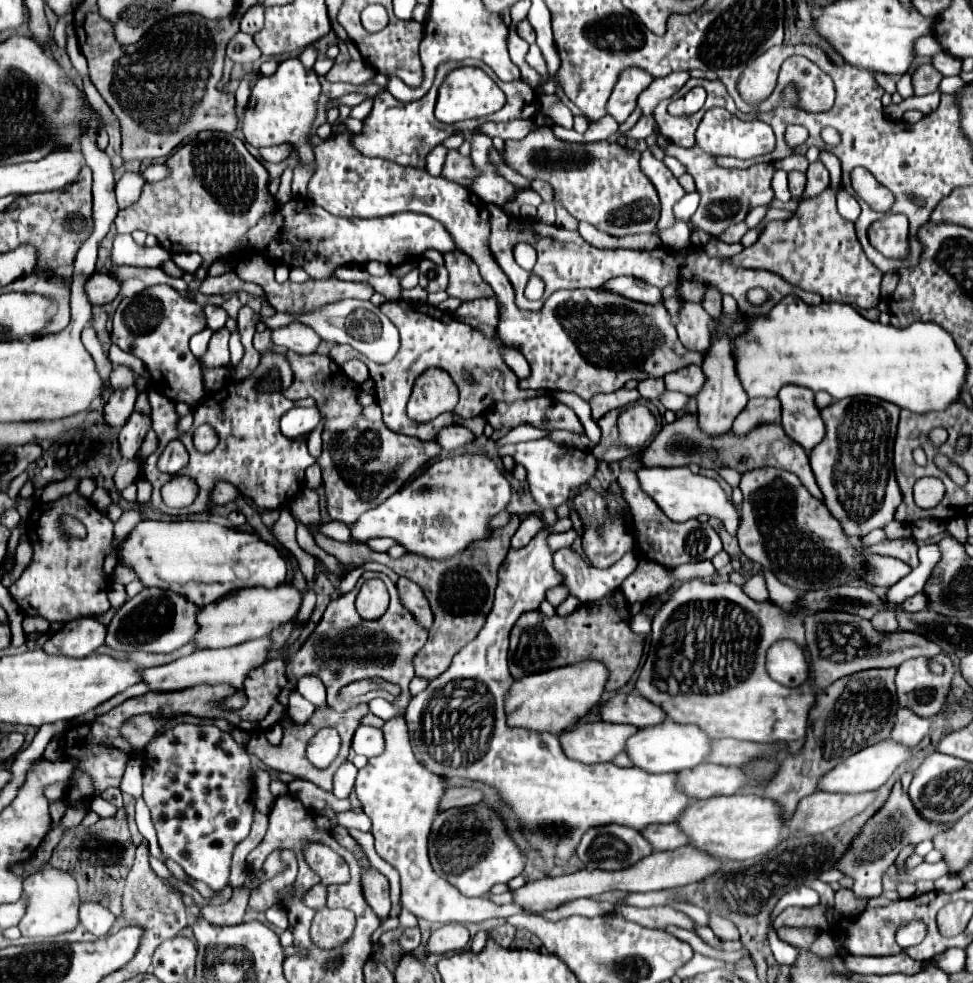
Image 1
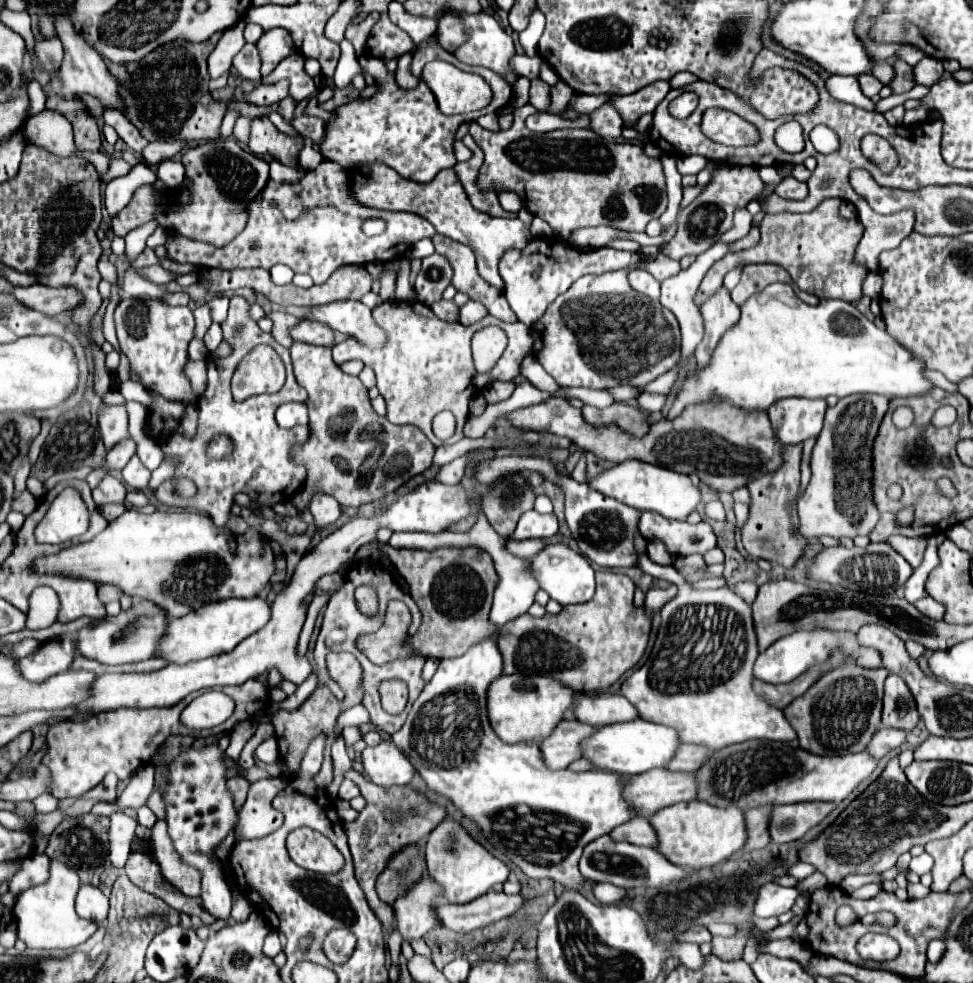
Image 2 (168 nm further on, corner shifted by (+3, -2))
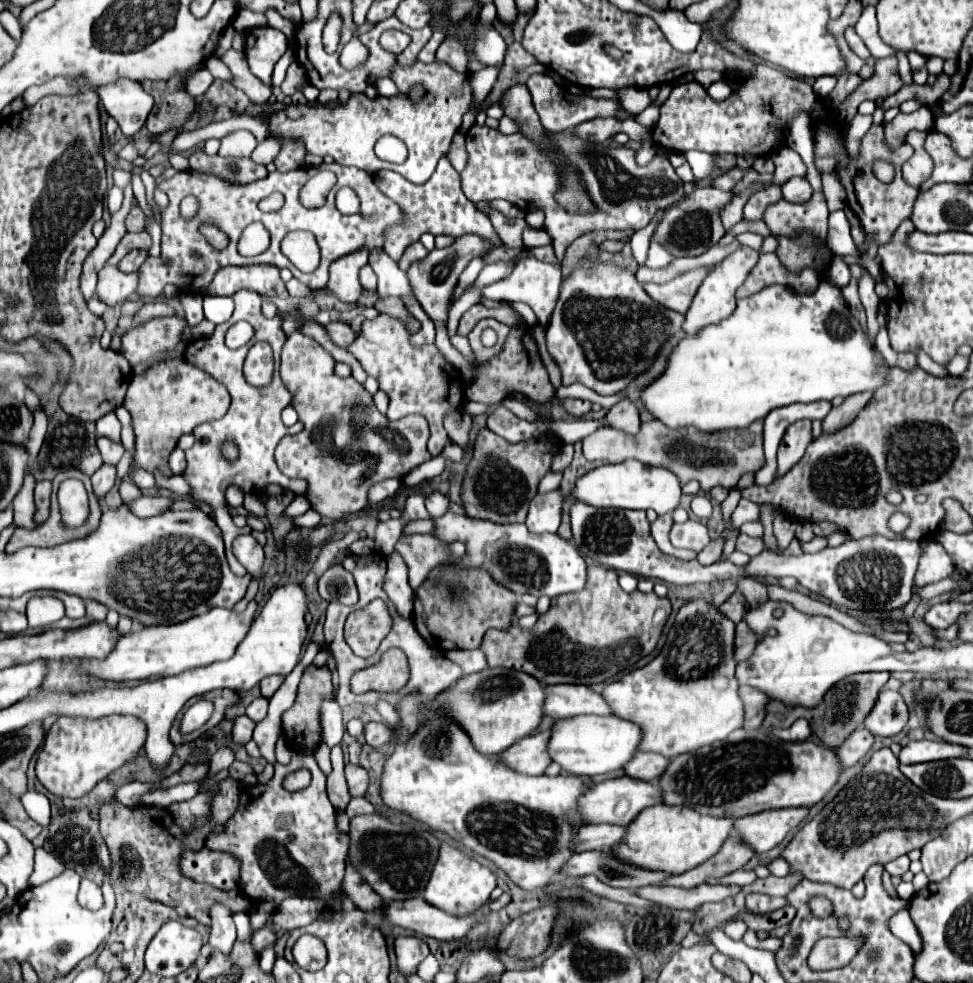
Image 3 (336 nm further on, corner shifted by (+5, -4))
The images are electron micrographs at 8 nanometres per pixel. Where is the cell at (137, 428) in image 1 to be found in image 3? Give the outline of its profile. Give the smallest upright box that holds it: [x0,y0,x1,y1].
[92,466,116,500]

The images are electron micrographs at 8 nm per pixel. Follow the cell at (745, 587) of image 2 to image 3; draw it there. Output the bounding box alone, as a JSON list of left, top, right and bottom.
[720,592,748,624]

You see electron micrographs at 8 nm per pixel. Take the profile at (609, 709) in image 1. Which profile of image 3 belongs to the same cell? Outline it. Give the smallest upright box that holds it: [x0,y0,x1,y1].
[544,684,612,718]

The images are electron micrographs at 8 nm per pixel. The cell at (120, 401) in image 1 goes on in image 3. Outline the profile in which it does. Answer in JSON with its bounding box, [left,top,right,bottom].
[98,438,124,466]

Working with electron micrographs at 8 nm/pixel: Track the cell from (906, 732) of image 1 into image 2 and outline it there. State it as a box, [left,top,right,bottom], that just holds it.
[866,728,908,758]

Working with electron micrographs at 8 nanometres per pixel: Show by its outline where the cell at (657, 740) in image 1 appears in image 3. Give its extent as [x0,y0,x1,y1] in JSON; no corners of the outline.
[548,714,642,776]

